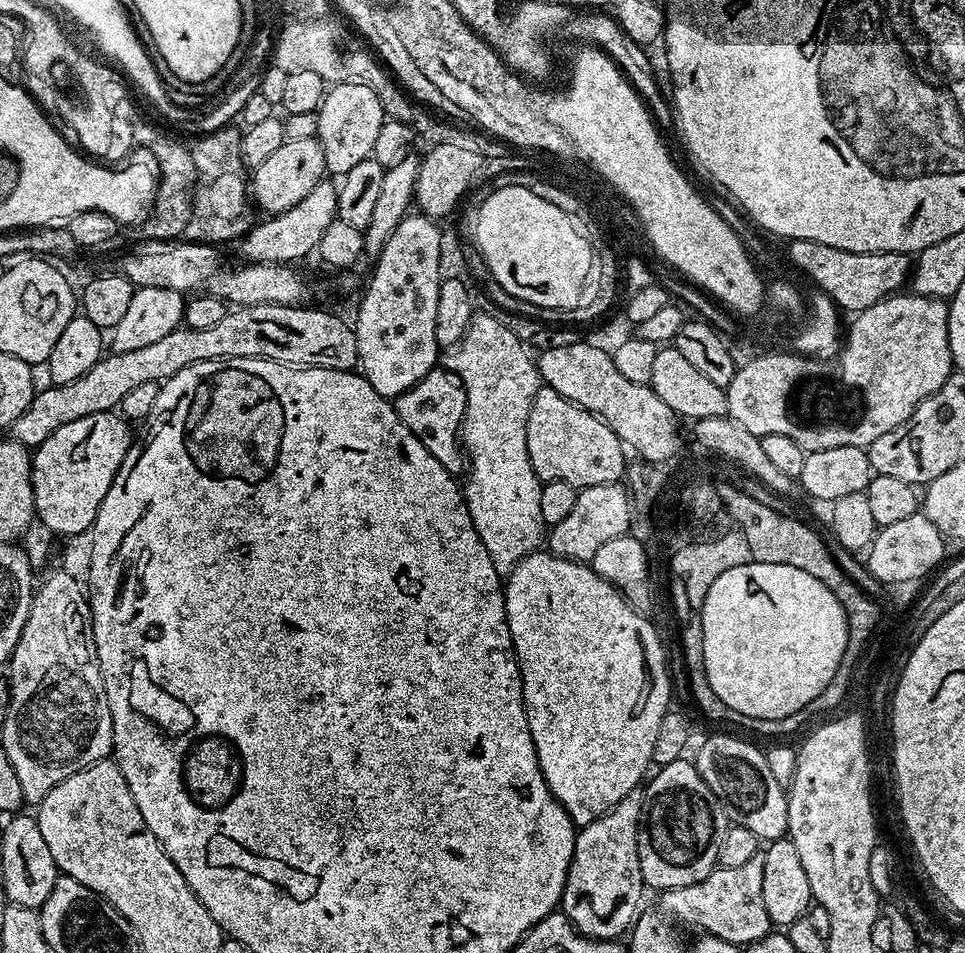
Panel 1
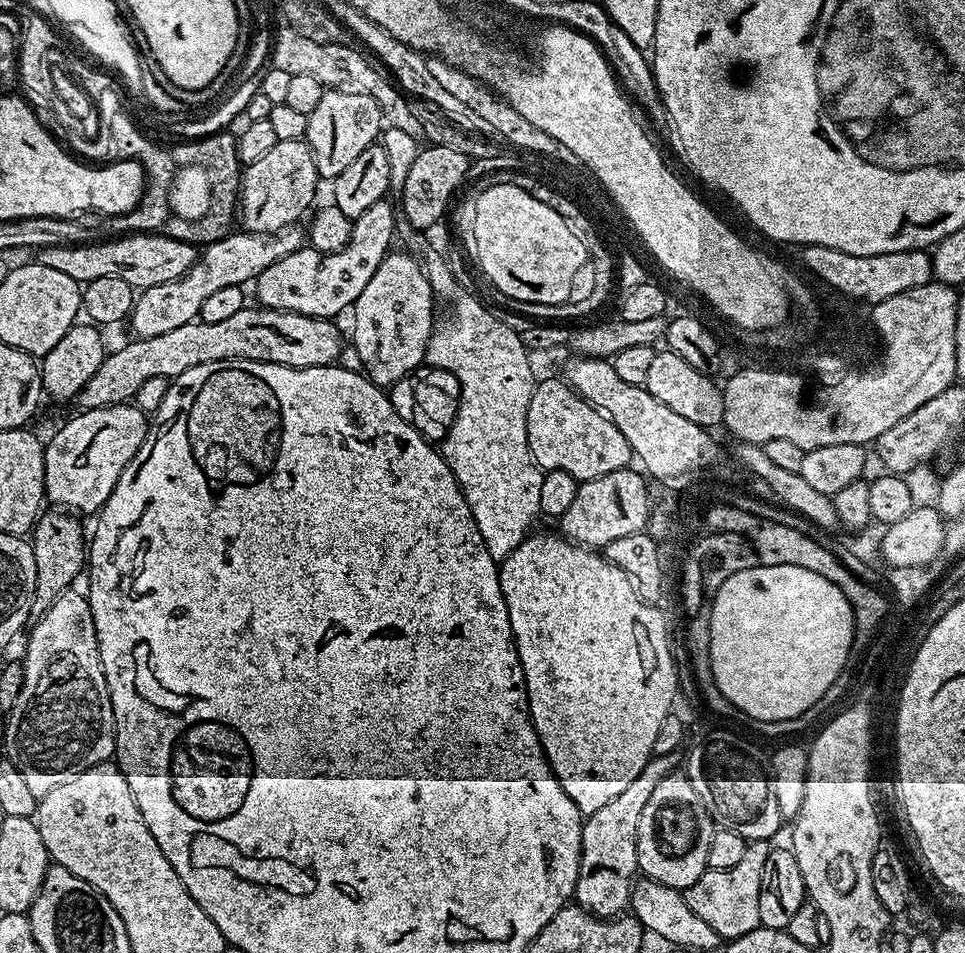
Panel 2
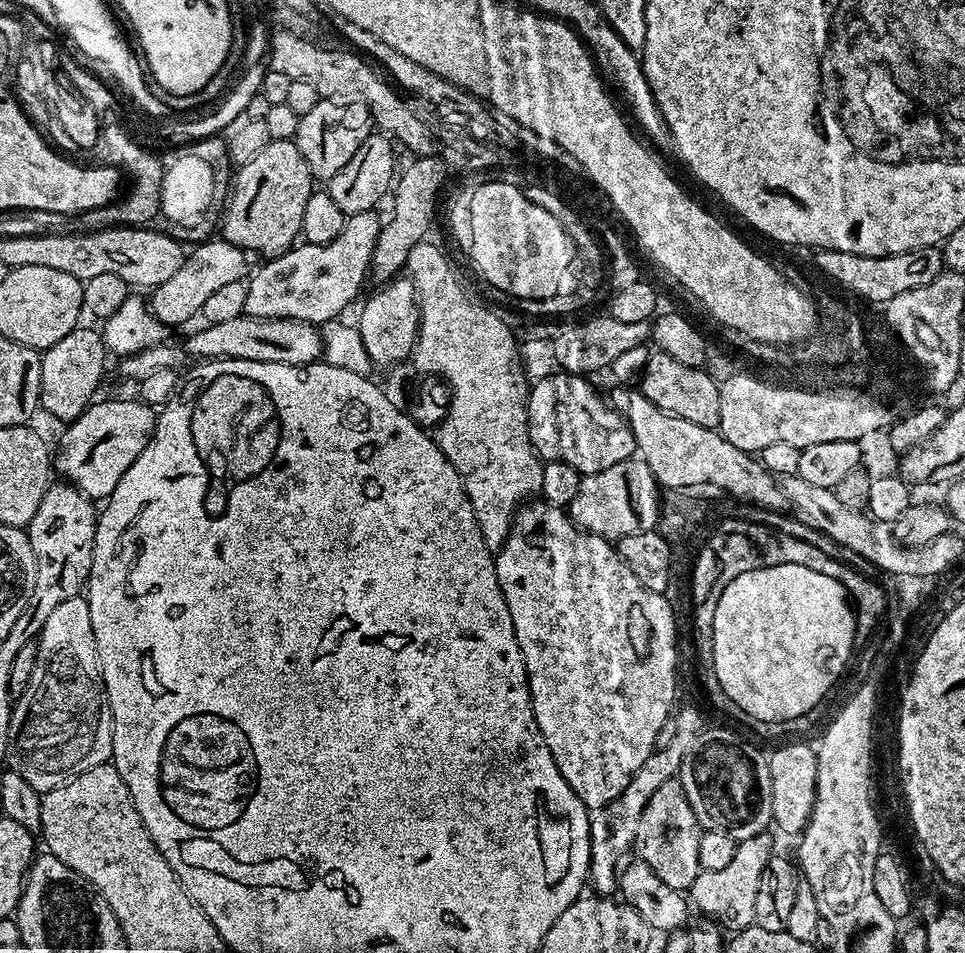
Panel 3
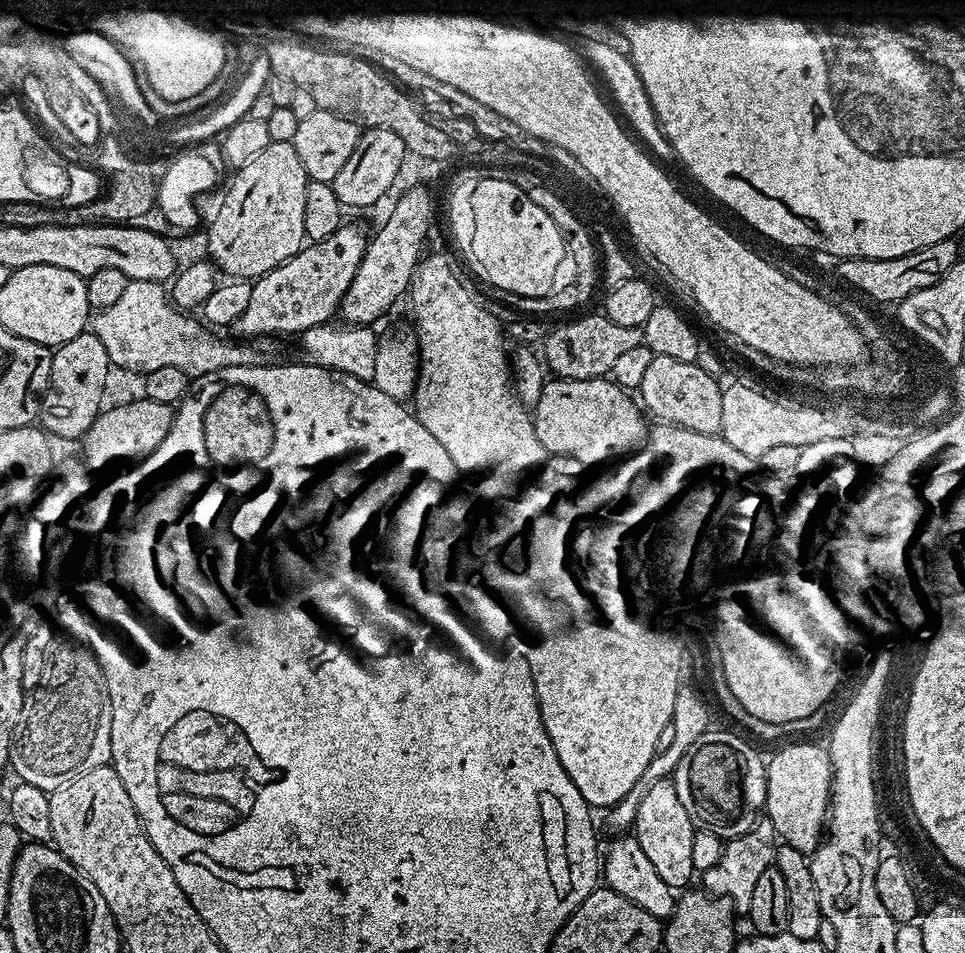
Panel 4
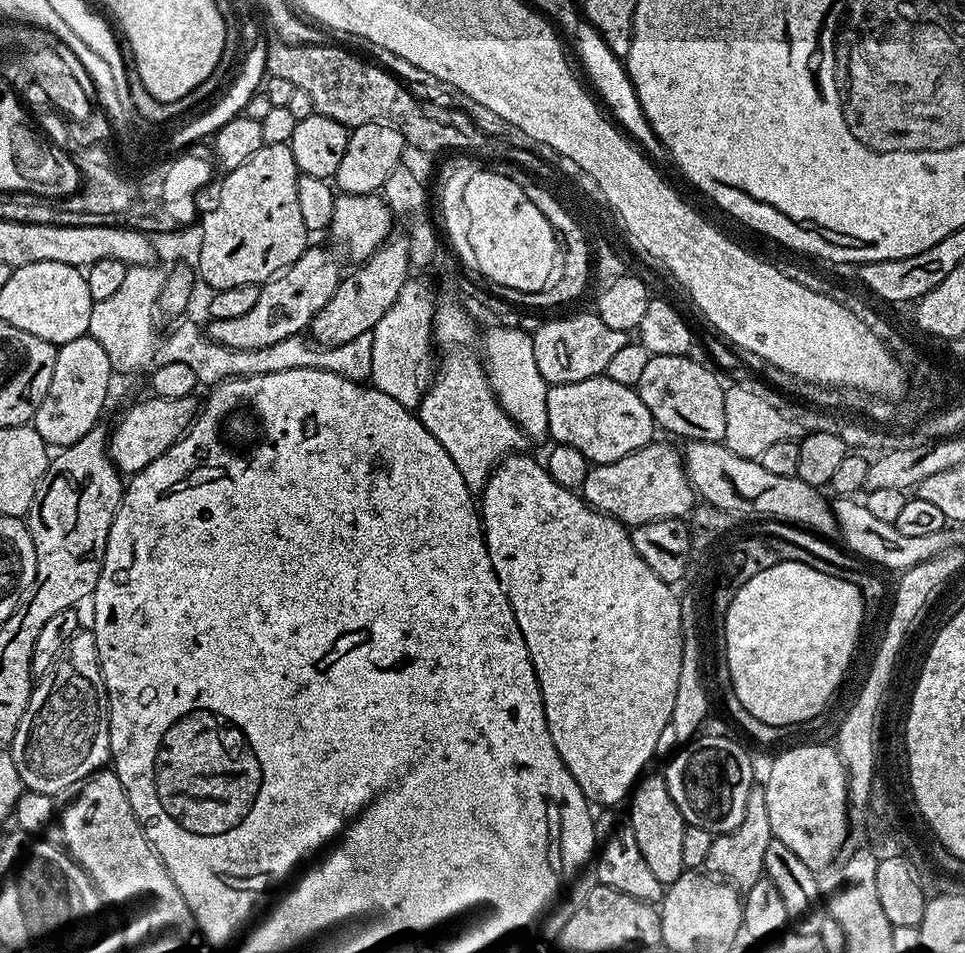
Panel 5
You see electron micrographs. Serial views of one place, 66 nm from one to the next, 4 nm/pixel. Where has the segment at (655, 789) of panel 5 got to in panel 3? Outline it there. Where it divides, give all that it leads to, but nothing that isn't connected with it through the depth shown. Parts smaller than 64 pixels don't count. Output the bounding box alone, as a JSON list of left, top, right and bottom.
[634,779,702,890]

